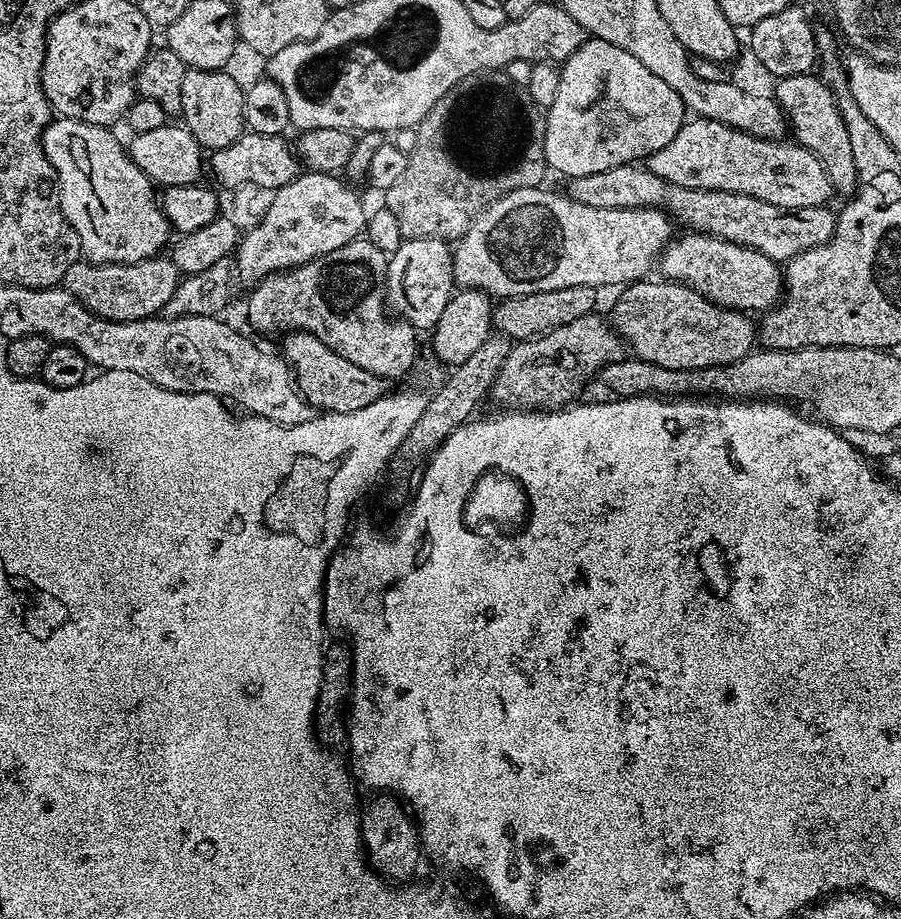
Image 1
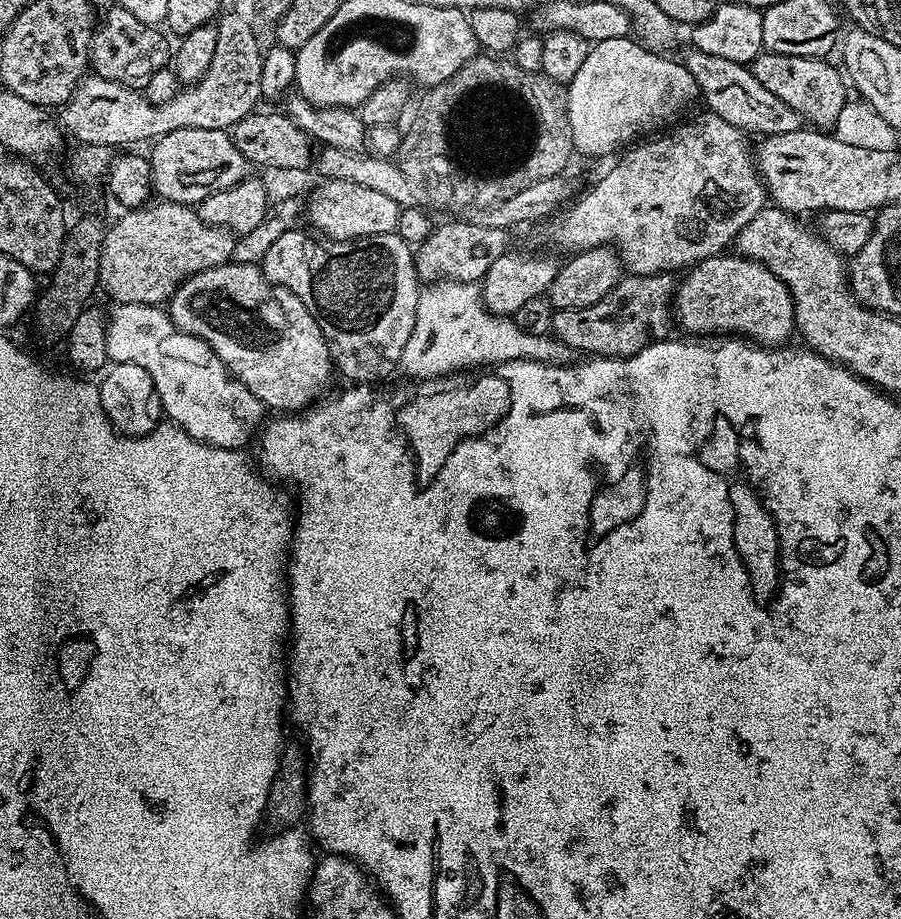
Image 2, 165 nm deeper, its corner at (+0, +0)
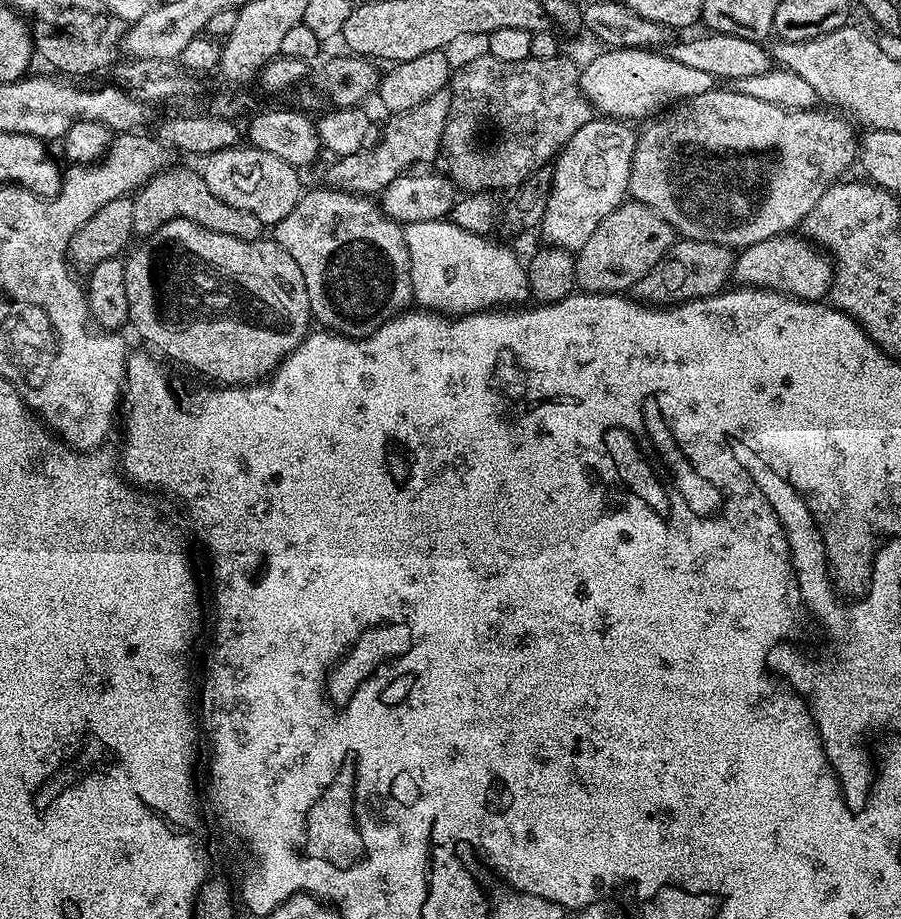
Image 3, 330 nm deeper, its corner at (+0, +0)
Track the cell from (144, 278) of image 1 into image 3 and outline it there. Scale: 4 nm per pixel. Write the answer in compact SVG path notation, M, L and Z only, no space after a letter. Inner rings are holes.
M169 166L164 171L147 180L143 188L131 197L134 206L133 233L143 238L154 234L166 222L171 220L192 220L200 228L214 230L218 234L230 234L230 238L258 240L265 235L266 226L250 210L238 210L238 206L226 206L206 186L203 175L192 168Z

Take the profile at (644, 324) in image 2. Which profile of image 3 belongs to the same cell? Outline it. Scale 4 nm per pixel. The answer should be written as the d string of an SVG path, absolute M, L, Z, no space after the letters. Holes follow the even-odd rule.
M677 239L670 250L636 283L635 295L649 306L671 306L685 304L688 300L701 300L713 296L716 292L725 291L727 280L732 275L732 267L736 264L737 253L733 249L701 240Z

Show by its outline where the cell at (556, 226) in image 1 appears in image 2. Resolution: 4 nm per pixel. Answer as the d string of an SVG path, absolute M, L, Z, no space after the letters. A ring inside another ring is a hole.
M711 114L705 117L689 124L677 123L668 130L673 132L665 131L629 147L623 153L625 156L580 201L577 199L567 209L569 212L552 232L553 238L571 250L611 246L620 253L623 267L634 276L653 276L659 272L676 274L706 258L721 255L750 218L766 207L766 185L756 171L750 144L748 148L749 137L730 126L730 122L722 122L722 118Z

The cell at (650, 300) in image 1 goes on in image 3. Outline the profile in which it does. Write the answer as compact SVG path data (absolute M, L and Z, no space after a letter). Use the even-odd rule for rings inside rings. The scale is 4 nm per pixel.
M785 234L754 242L754 246L739 249L736 264L732 267L735 283L750 288L769 288L783 292L796 300L820 302L832 289L833 261L827 252L800 234Z

